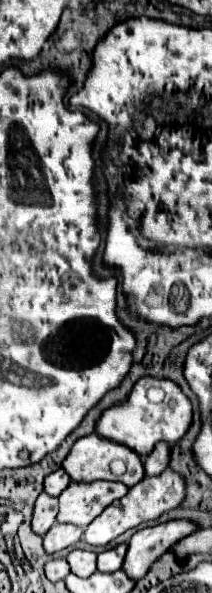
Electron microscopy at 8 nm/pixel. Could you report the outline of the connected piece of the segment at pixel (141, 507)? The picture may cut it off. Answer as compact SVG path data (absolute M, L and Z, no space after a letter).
M166 470L160 476L152 476L152 478L144 478L140 480L136 486L132 486L128 490L128 494L120 500L116 500L114 504L110 504L110 508L106 508L86 530L82 540L90 546L108 546L112 540L116 540L120 534L124 534L130 528L140 526L142 522L152 522L158 520L164 512L176 508L180 502L184 500L184 478L172 470Z

